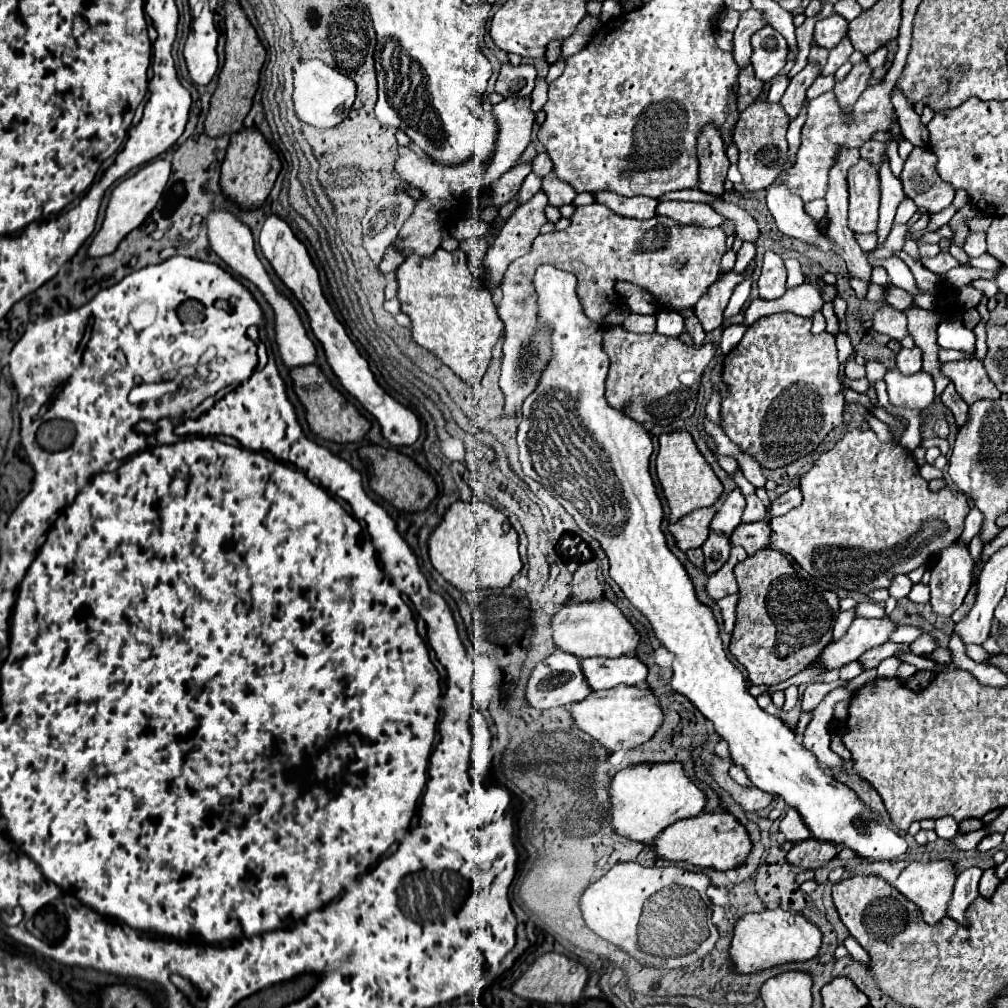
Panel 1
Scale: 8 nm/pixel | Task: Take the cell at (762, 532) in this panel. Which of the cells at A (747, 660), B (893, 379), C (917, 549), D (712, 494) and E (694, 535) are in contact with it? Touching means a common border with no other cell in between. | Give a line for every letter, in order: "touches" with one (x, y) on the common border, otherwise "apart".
A: touches (757, 551)
B: apart
C: touches (771, 532)
D: apart
E: apart

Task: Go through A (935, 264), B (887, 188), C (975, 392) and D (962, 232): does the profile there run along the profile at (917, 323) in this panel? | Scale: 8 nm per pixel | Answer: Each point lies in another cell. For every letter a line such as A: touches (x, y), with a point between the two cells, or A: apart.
A: apart
B: apart
C: touches (943, 373)
D: apart

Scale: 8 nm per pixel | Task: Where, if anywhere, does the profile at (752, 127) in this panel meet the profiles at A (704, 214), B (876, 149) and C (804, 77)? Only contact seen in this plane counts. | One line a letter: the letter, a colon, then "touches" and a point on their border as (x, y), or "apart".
A: apart
B: apart
C: touches (784, 110)

